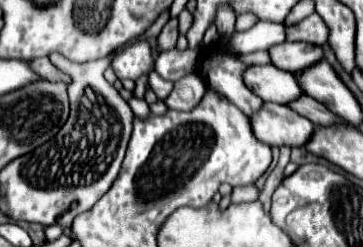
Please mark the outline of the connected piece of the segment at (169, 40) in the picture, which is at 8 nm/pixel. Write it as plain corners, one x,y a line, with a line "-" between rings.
171,17
171,19
165,23
165,27
161,29
161,33
159,33
159,51
175,47
177,37
179,37
179,31
177,31
177,17

